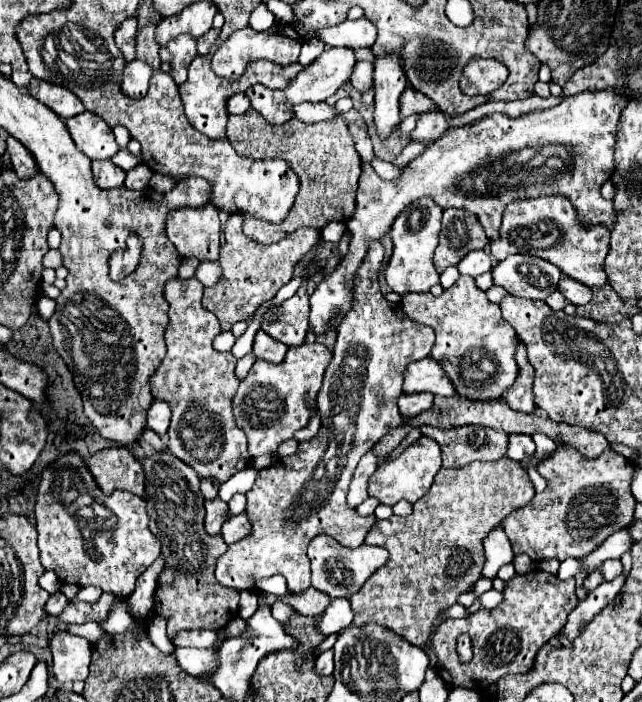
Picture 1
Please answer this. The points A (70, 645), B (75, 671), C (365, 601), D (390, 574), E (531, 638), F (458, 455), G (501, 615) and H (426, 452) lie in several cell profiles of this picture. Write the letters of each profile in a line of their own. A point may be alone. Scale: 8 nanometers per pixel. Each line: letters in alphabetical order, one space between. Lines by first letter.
A B
C D
E G
F
H

